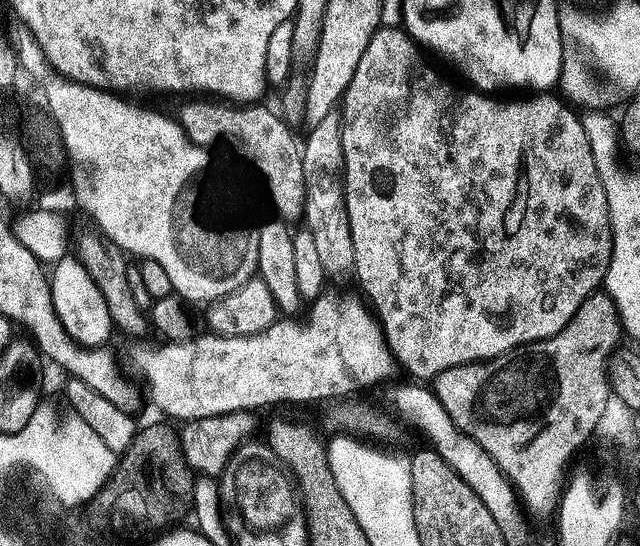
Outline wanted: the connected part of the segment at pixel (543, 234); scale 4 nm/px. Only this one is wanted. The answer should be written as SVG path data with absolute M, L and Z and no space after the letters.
M379 29L343 98L341 134L345 148L344 183L348 195L350 232L356 253L355 277L360 277L363 297L379 319L399 369L413 374L416 380L434 380L442 372L450 372L450 368L505 358L513 350L530 346L533 342L545 342L566 329L588 297L605 285L612 263L612 217L608 193L604 181L600 179L594 148L581 115L576 115L563 97L528 96L525 102L499 102L496 99L499 97L484 92L463 94L455 90L424 57L425 51L403 29Z

